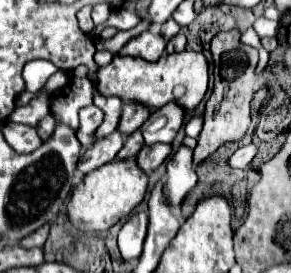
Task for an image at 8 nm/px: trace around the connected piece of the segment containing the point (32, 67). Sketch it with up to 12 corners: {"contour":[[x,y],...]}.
{"contour":[[30,60],[22,78],[28,92],[44,88],[58,68],[46,60]]}

